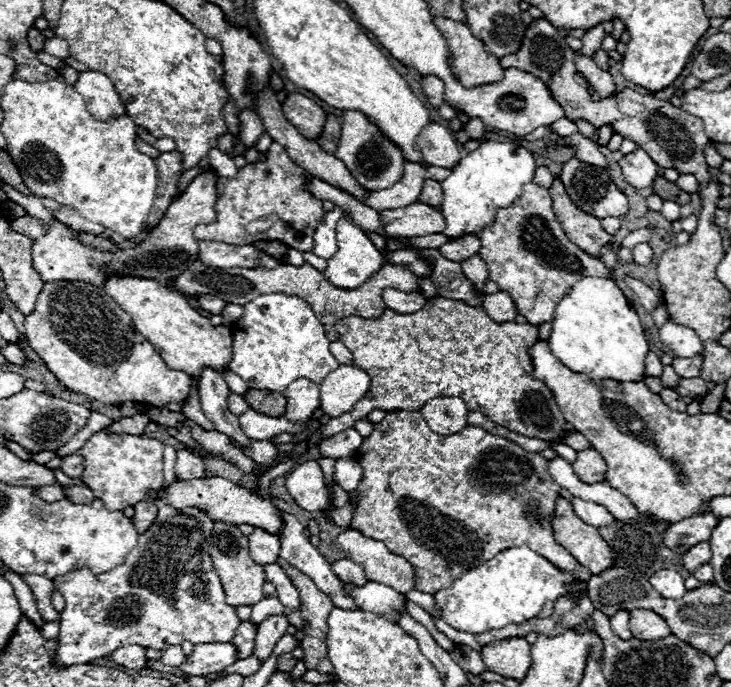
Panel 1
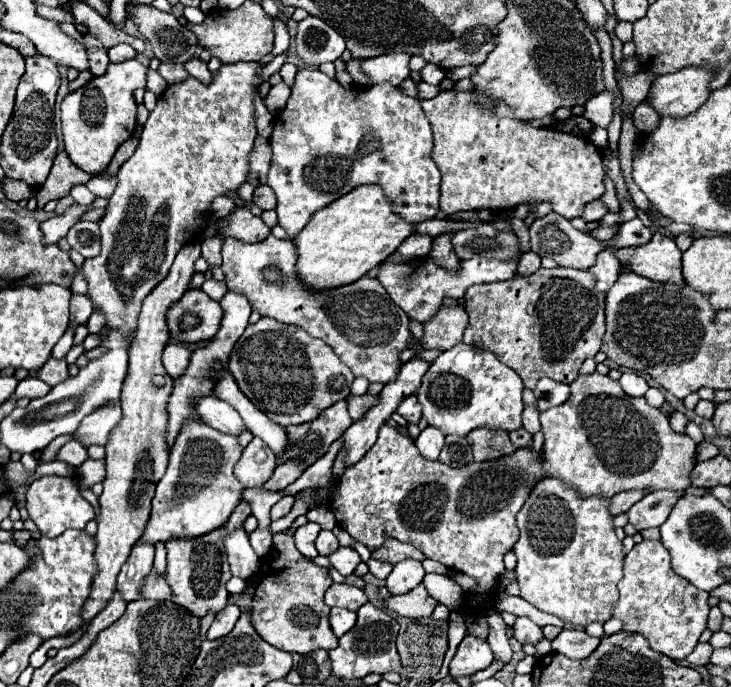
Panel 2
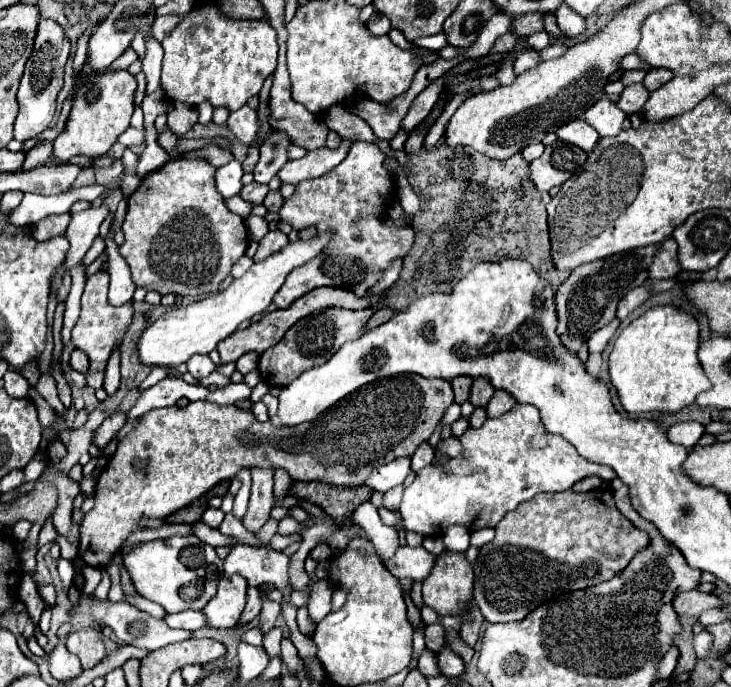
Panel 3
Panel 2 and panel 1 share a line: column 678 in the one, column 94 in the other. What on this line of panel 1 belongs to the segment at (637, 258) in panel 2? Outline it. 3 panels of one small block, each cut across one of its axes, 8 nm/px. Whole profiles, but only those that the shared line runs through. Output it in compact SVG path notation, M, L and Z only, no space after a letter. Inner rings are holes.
M208 170L208 172L198 174L188 184L184 194L170 204L164 220L160 220L158 228L150 234L148 240L140 242L138 248L118 250L114 254L112 252L100 252L100 250L94 250L90 246L80 244L74 238L76 230L72 230L66 224L54 219L53 214L46 210L40 198L33 195L23 195L6 183L2 184L2 188L8 199L20 204L28 214L39 218L41 223L46 226L44 236L40 236L32 242L32 266L36 268L36 272L40 274L40 278L44 282L46 280L88 280L92 284L102 286L104 278L108 274L120 274L120 276L130 274L130 276L154 278L154 280L166 280L166 278L180 276L180 272L184 272L184 268L188 268L188 264L192 264L192 260L196 260L196 256L198 256L198 242L196 242L194 232L192 232L194 226L216 220L216 212L214 212L214 204L218 198L216 180L218 180L216 170Z

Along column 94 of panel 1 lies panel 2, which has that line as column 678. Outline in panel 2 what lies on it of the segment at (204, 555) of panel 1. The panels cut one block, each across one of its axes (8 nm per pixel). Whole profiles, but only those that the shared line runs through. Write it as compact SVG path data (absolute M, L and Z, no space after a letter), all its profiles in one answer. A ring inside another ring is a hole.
M644 540L632 548L624 560L624 576L618 582L620 598L612 606L612 616L620 618L624 632L644 634L656 652L674 660L684 660L706 630L708 620L708 592L698 590L688 580L678 576L670 566L668 550L654 540Z

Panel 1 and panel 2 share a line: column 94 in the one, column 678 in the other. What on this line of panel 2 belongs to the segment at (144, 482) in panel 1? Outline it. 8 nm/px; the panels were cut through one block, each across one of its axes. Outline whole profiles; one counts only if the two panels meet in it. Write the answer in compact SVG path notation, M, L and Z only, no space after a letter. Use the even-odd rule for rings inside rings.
M598 372L580 376L572 384L570 398L556 408L540 414L544 434L544 476L564 480L570 488L576 488L578 496L606 496L628 492L632 488L644 488L646 492L672 490L684 496L684 490L692 486L690 474L696 466L692 456L696 454L696 442L670 428L668 416L658 408L646 404L644 398L626 398L620 384Z

